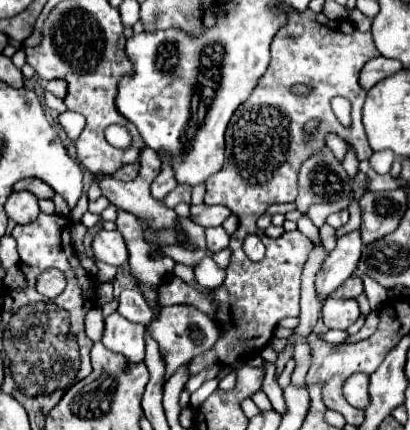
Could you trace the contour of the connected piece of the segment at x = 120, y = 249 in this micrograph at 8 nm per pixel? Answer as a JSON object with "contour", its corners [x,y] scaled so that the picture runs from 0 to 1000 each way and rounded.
{"contour":[[[241,535],[227,549],[222,577],[227,577],[237,609],[256,609],[271,619],[300,619],[310,605],[310,572],[305,572],[300,549],[285,535],[280,540]]]}

